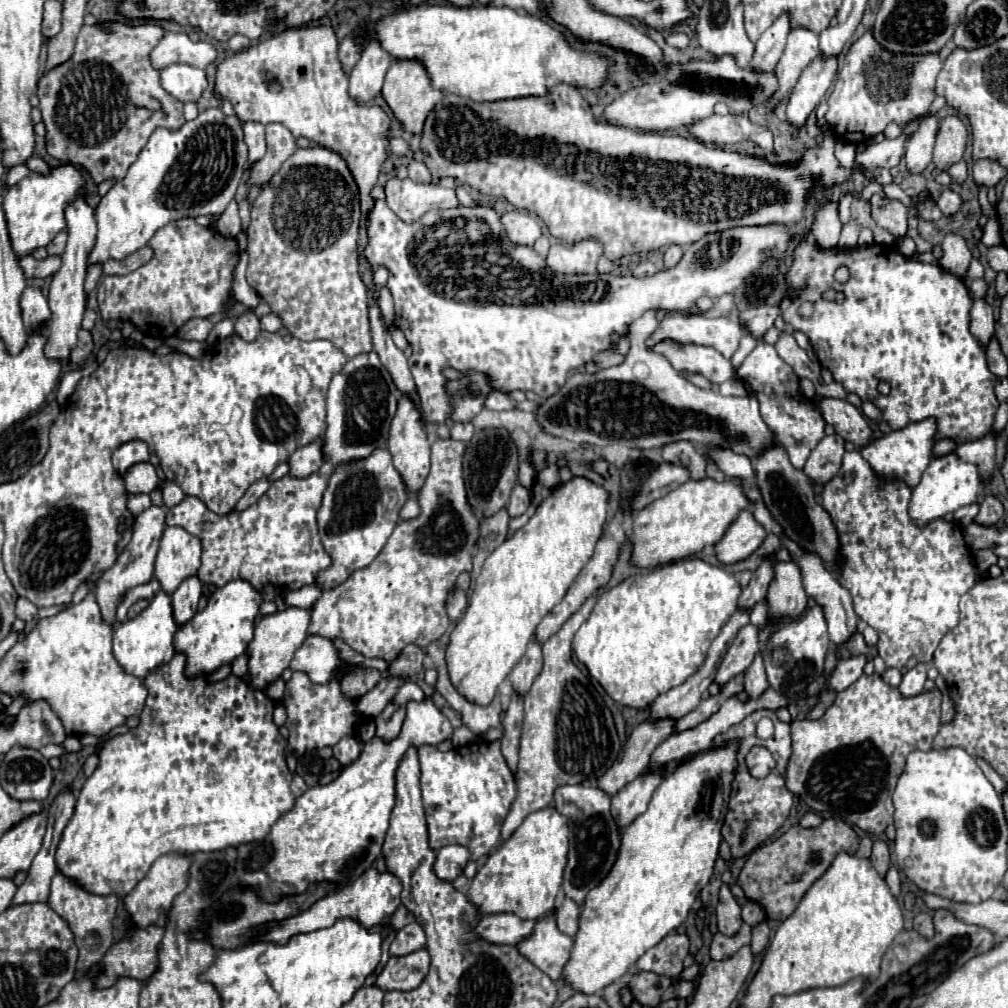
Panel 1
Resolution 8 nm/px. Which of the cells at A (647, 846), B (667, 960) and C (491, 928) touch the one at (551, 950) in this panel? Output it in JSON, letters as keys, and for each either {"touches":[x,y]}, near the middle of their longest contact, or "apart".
{"A":{"touches":[567,960]},"B":"apart","C":{"touches":[528,935]}}

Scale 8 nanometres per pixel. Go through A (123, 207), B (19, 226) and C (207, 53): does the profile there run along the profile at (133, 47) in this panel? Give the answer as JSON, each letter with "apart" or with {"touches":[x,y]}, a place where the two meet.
{"A":{"touches":[145,144]},"B":{"touches":[74,165]},"C":{"touches":[151,51]}}

